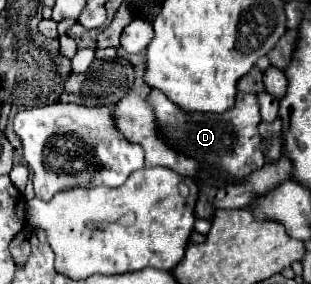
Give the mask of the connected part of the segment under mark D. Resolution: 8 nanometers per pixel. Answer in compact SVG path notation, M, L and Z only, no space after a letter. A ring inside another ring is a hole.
M151 92L147 100L153 104L161 138L173 146L173 150L193 156L197 160L209 160L227 174L235 178L245 178L257 168L265 166L265 154L261 136L257 132L257 126L261 122L259 116L259 100L255 94L237 94L237 102L233 108L229 108L223 114L197 114L197 112L181 112L163 92Z

